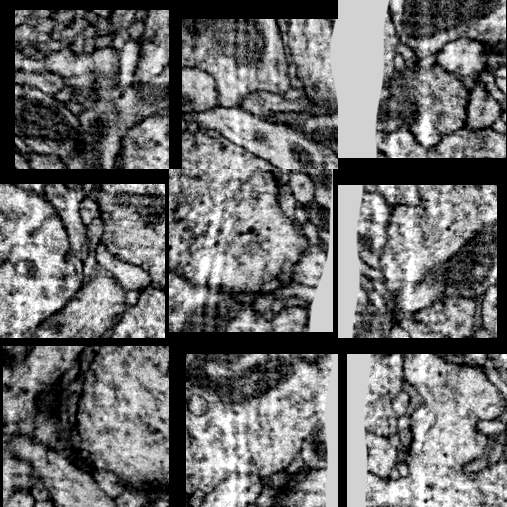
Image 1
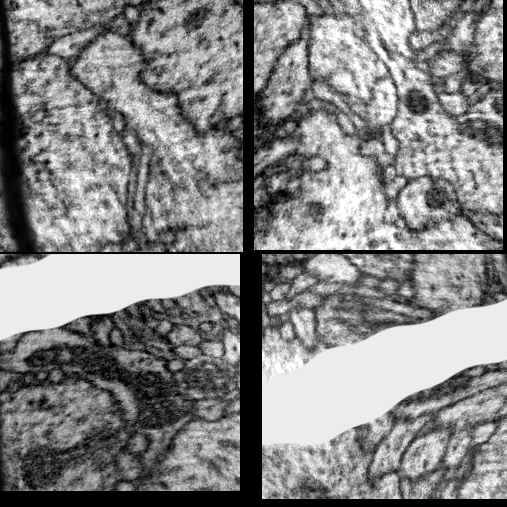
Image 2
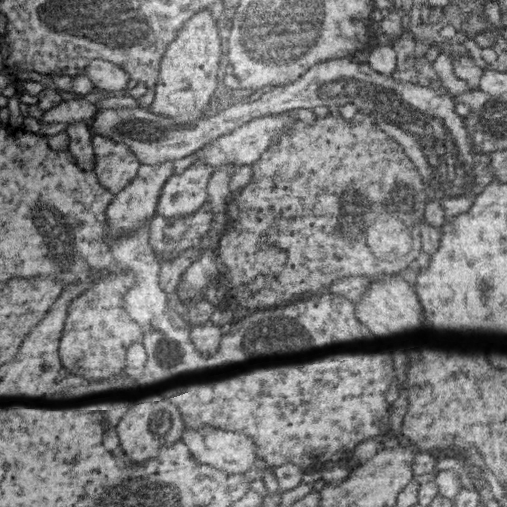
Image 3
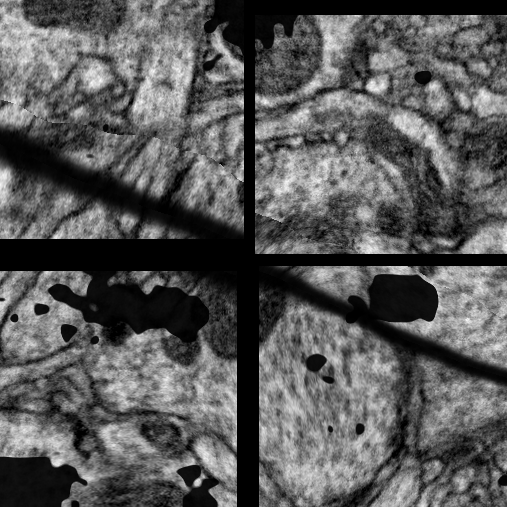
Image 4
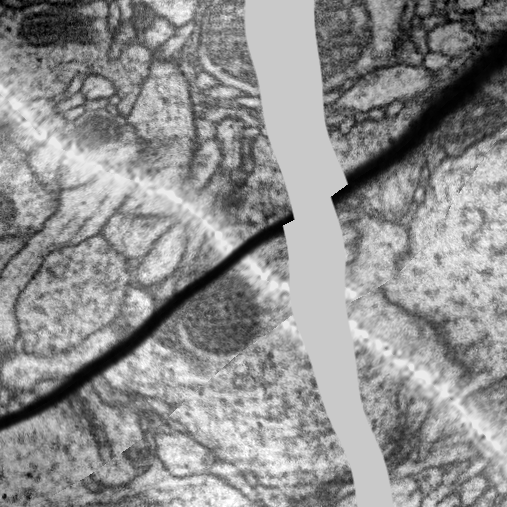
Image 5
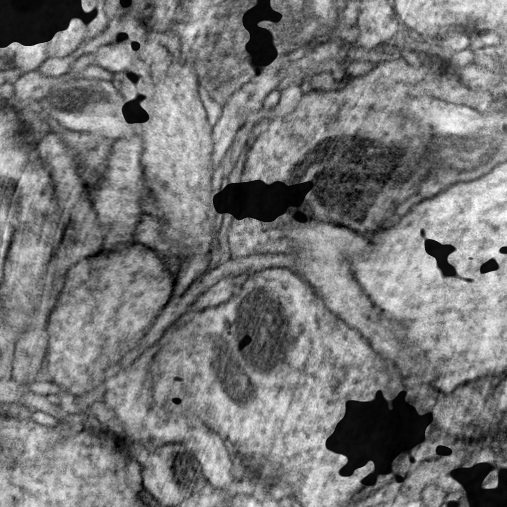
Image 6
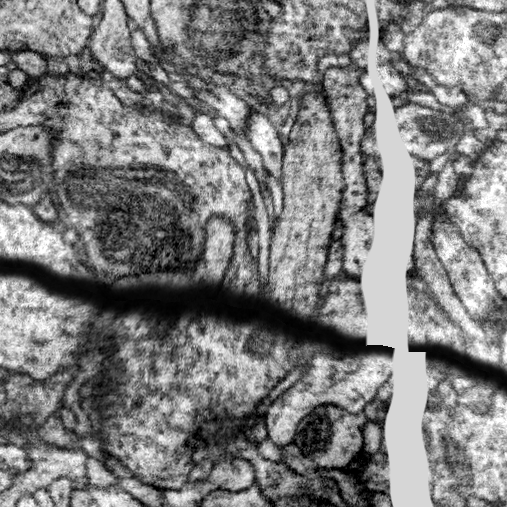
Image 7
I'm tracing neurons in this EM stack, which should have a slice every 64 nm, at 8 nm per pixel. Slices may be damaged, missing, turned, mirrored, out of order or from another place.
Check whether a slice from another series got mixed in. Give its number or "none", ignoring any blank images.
none

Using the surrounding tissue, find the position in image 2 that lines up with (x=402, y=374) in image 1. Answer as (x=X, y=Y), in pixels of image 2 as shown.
(x=397, y=120)

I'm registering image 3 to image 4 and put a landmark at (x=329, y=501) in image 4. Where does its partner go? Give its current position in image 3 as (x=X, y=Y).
(x=309, y=457)

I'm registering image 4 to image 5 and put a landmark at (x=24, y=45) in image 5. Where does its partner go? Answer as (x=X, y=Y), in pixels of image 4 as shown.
(x=25, y=26)

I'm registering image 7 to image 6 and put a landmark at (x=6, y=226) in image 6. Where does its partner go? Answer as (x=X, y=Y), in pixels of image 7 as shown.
(x=485, y=245)

